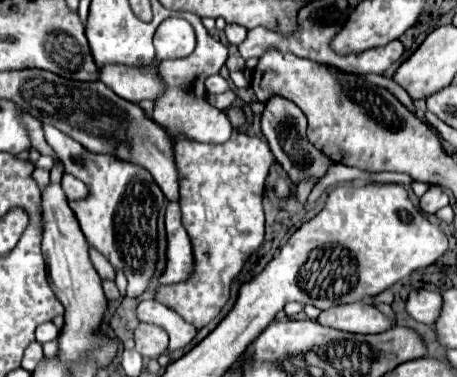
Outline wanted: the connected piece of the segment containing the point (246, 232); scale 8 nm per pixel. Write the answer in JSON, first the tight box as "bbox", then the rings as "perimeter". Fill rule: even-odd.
{"bbox":[154,106,274,330],"perimeter":[[[240,106],[226,110],[226,116],[232,122],[232,136],[224,144],[178,140],[174,146],[180,182],[182,226],[186,228],[192,244],[194,264],[188,280],[160,286],[154,294],[154,300],[180,314],[198,330],[214,320],[230,300],[232,280],[240,274],[250,254],[258,250],[265,235],[262,192],[274,156],[270,154],[268,144],[264,144],[260,138],[242,134],[238,130],[238,126],[244,124],[244,112]]]}

